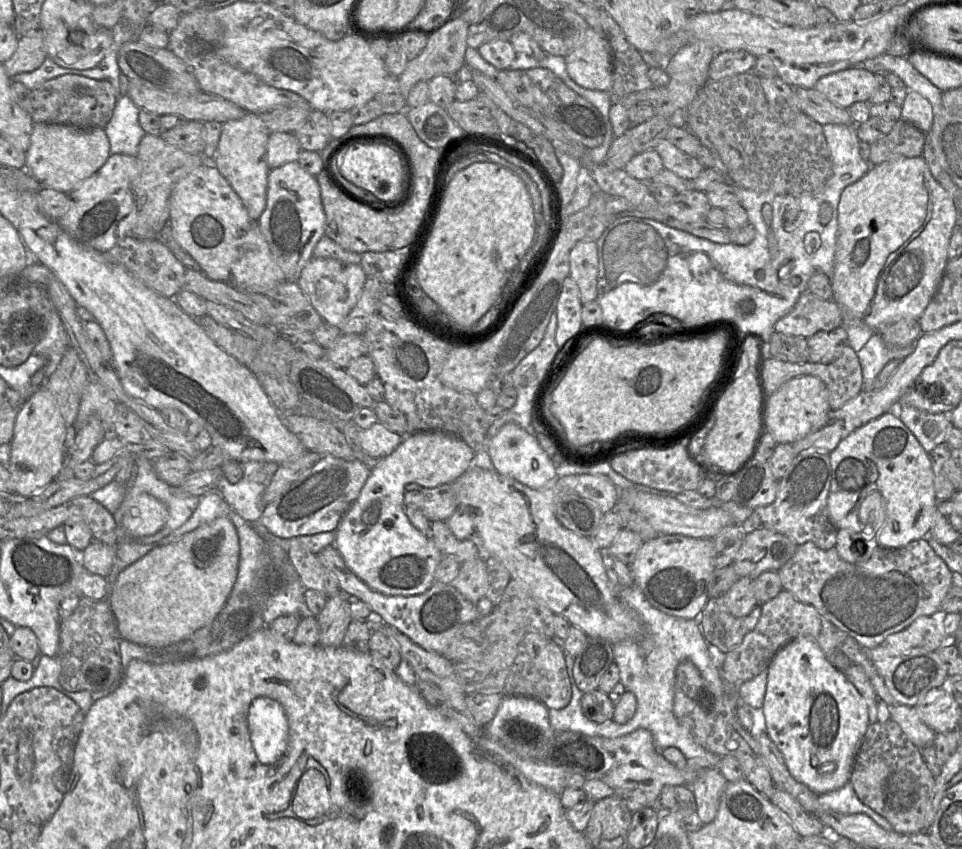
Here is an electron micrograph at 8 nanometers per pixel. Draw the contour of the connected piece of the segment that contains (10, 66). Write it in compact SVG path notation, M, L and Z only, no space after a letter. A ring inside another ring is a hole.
M41 29L18 37L18 44L13 55L5 61L7 75L13 76L36 70L45 60L46 44Z

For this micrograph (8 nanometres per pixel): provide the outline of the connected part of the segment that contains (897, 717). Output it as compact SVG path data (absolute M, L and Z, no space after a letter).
M892 705L891 719L897 722L917 748L933 746L936 732L919 717L915 706Z

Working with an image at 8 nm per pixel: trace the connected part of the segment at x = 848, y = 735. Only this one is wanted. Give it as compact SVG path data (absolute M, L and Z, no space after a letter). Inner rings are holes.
M806 636L798 637L781 648L766 671L764 703L761 711L756 713L761 721L761 730L782 753L790 774L818 795L849 783L855 756L870 724L864 697L846 675L828 661L821 647Z

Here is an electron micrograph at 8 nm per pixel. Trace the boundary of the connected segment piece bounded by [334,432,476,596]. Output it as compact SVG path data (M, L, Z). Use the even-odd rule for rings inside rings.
M414 432L405 435L400 445L371 469L358 498L335 531L334 546L346 566L370 588L388 596L415 596L429 590L435 583L435 573L444 556L432 537L417 530L405 514L405 487L409 483L416 483L422 488L453 483L473 466L475 454L462 439L451 434Z

